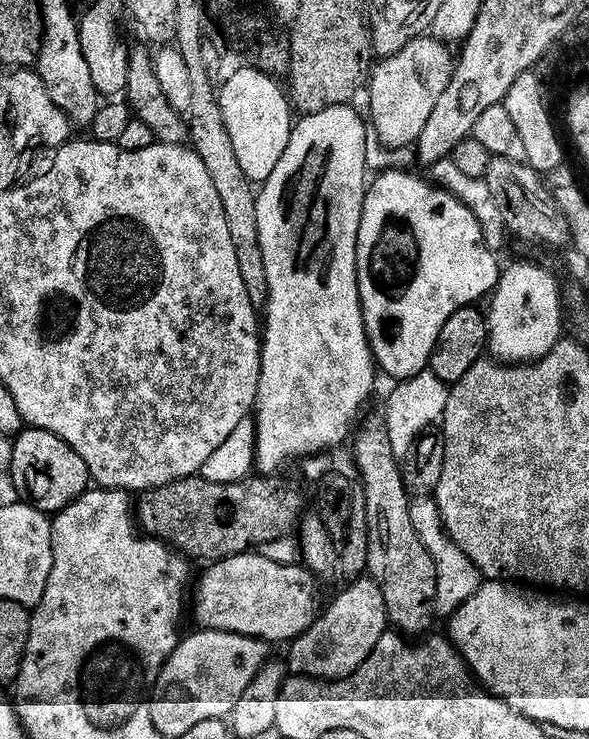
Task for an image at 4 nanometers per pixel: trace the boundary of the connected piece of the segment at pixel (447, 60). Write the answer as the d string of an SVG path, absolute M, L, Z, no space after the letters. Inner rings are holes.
M435 38L415 40L398 54L383 57L372 68L366 85L368 108L372 111L370 128L375 139L387 148L413 147L420 139L434 106L438 106L438 98L442 98L446 86L450 86L453 71L453 49Z

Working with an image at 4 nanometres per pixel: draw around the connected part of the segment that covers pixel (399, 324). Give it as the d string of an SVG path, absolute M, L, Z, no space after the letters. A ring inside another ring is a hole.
M382 171L371 181L370 187L364 194L364 209L362 210L362 226L358 230L358 250L356 251L356 269L358 270L358 286L360 287L360 305L364 311L364 325L368 335L368 345L372 347L372 355L378 365L379 371L393 376L393 381L399 382L417 376L419 372L429 367L432 352L436 349L438 334L442 334L442 326L460 308L471 308L477 302L495 292L502 275L502 266L497 260L497 253L491 252L483 242L482 226L479 225L475 214L463 204L456 196L452 196L443 188L429 182L427 179L419 180L411 171Z

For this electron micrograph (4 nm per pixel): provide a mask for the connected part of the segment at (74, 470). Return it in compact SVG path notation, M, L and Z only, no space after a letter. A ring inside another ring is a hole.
M29 427L27 430L15 437L12 445L13 458L10 481L16 487L16 492L23 503L36 508L45 514L63 512L66 506L70 506L90 488L90 477L86 462L82 462L80 455L62 438L50 434L41 428Z

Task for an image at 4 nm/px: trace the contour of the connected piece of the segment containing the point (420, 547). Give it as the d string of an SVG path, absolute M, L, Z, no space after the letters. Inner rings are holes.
M376 418L364 429L362 428L355 433L351 448L353 447L352 452L356 455L356 468L360 471L358 484L363 488L366 498L368 519L366 572L382 592L389 625L405 637L420 638L437 619L435 596L438 594L438 578L435 577L434 562L426 546L419 540L419 532L411 521L410 495L400 478L398 457L392 453L388 429L384 427L383 419Z

